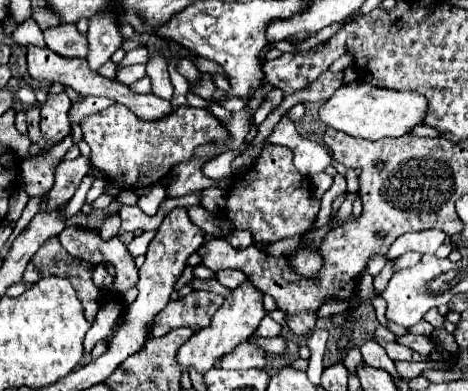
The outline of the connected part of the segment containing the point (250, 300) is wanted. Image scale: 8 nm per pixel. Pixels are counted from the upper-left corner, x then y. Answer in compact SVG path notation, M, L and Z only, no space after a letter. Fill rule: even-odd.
M244 283L244 287L234 289L232 295L228 295L228 299L224 301L224 305L214 313L212 323L200 331L196 331L176 353L176 363L180 365L182 373L188 373L190 369L194 369L196 373L206 373L210 371L216 361L230 353L236 345L240 345L242 341L246 341L260 325L262 317L266 315L264 307L262 307L262 293L252 285L252 283Z

